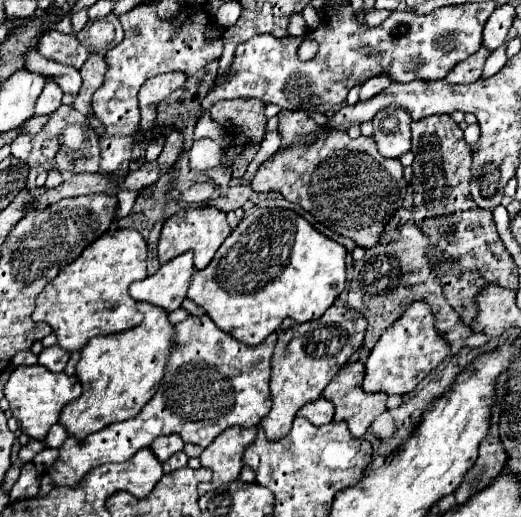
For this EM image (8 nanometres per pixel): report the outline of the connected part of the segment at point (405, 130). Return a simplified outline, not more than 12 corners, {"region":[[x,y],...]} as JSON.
{"region":[[388,106],[372,120],[384,158],[410,152],[410,114]]}

